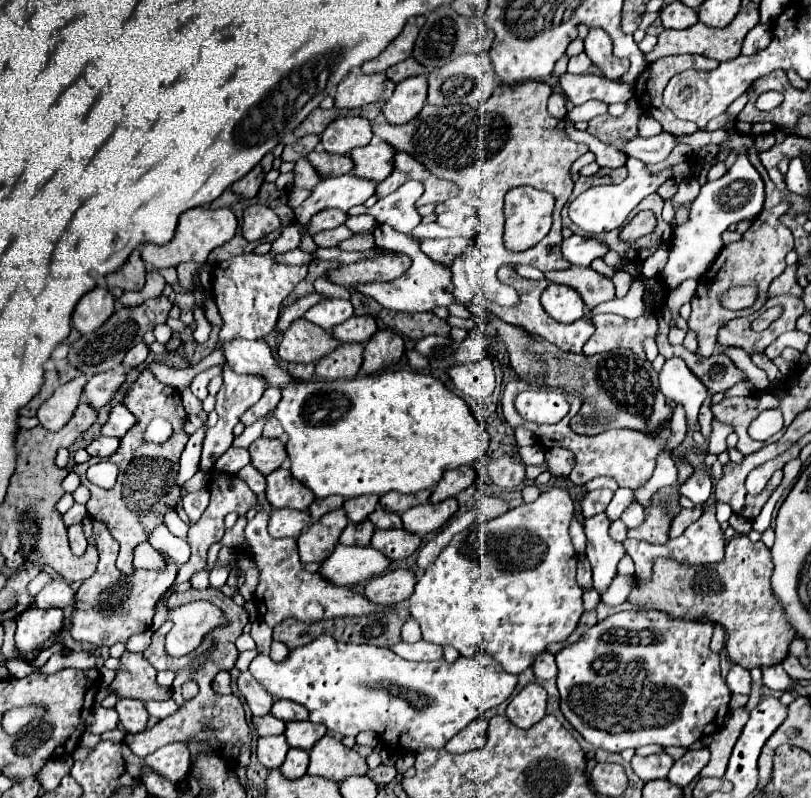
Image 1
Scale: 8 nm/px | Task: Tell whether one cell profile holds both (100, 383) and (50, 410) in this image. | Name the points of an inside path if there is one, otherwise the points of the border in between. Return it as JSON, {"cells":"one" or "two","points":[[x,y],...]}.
{"cells":"two","points":[[80,401],[83,395],[83,388],[85,387],[85,384],[88,382],[88,377]]}

